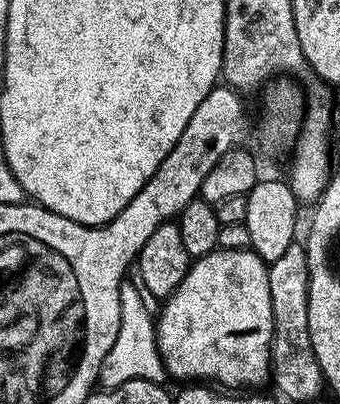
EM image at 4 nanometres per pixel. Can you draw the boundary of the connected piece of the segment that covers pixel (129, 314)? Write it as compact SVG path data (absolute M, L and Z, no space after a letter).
M124 282L120 286L120 330L116 330L116 342L112 342L112 350L104 354L104 362L100 366L98 384L102 388L124 386L124 382L133 380L147 380L153 384L165 385L168 380L166 367L160 358L160 350L155 340L155 313L150 313L143 289L137 283L130 283Z

